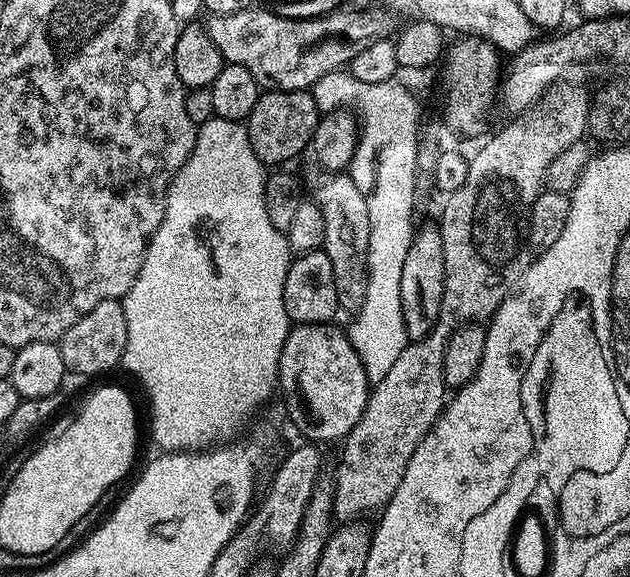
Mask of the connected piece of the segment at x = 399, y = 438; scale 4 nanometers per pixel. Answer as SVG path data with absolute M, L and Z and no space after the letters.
M562 80L550 87L545 94L542 95L542 101L533 107L529 112L523 113L521 116L510 120L510 123L503 128L499 134L494 134L475 154L470 158L470 167L468 168L468 180L464 180L461 188L456 188L456 192L452 192L445 199L446 202L442 206L442 222L440 221L440 229L442 239L444 240L444 300L440 304L440 316L436 320L436 324L432 328L432 332L428 332L428 336L424 336L419 342L407 341L404 352L400 352L396 364L392 364L388 376L384 376L384 380L373 383L370 399L364 408L364 416L360 416L360 420L356 424L356 428L352 428L352 432L348 432L348 436L341 443L342 455L338 458L338 471L332 475L334 483L334 516L339 523L356 522L365 519L365 514L377 515L385 510L388 503L392 500L392 496L396 492L396 488L400 488L400 480L404 480L404 468L408 468L408 460L412 460L412 452L416 452L416 448L424 440L424 436L436 424L436 420L442 415L443 409L448 401L448 387L444 380L444 348L448 348L448 340L452 340L452 336L461 328L471 321L470 310L482 310L483 319L489 320L500 308L500 304L508 297L511 292L521 282L526 274L526 269L532 261L531 243L528 241L528 227L530 225L530 210L534 207L534 201L544 189L546 181L546 169L548 164L552 164L552 160L556 160L556 156L560 156L560 152L564 152L564 148L572 148L572 144L583 141L587 137L588 131L588 112L590 111L591 95L586 94L586 90L582 86L573 86L570 80Z

